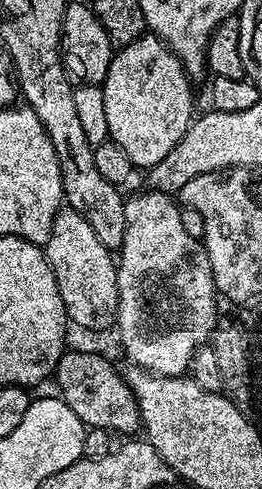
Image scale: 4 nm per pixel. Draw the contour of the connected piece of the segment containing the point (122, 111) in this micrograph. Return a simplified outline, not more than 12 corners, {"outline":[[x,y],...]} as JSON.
{"outline":[[147,32],[101,82],[109,141],[160,164],[195,117],[192,79]]}

